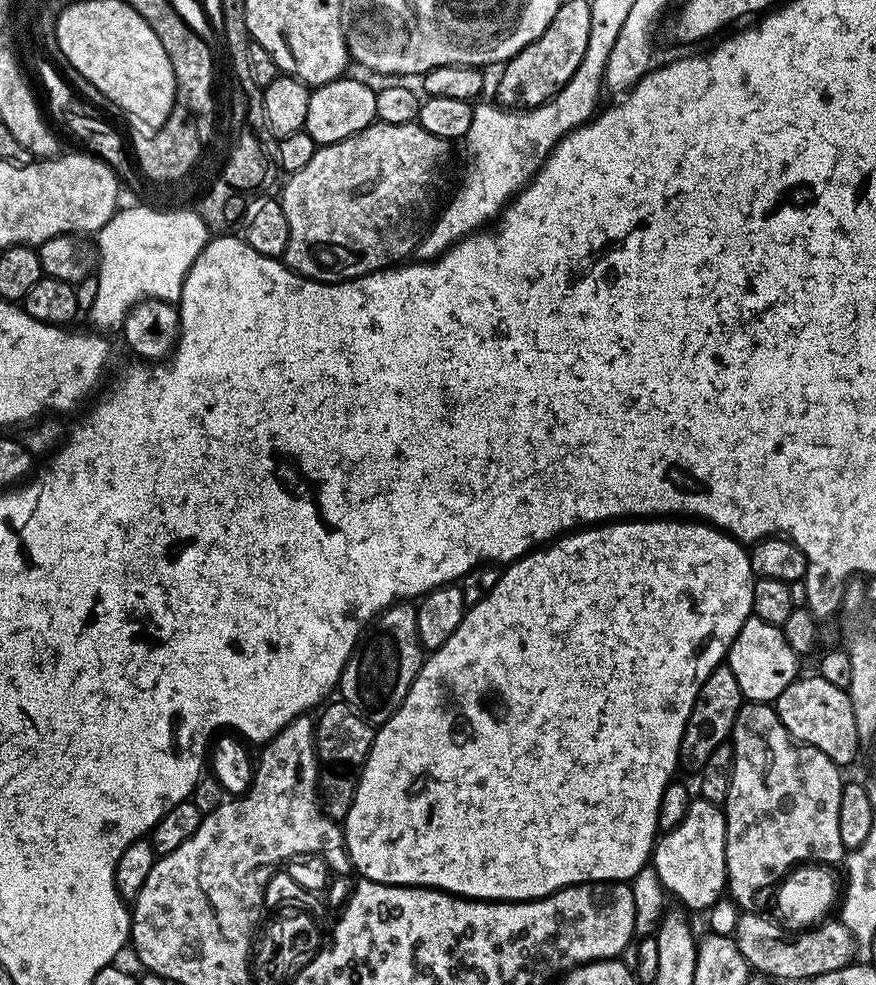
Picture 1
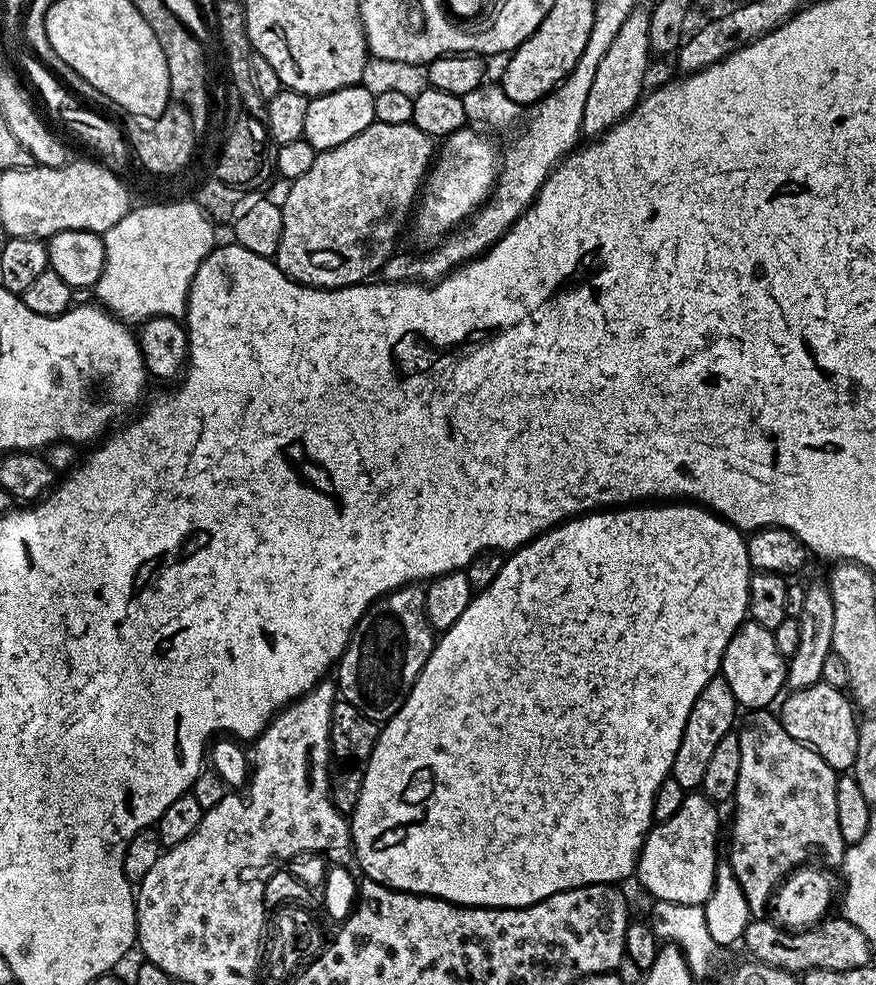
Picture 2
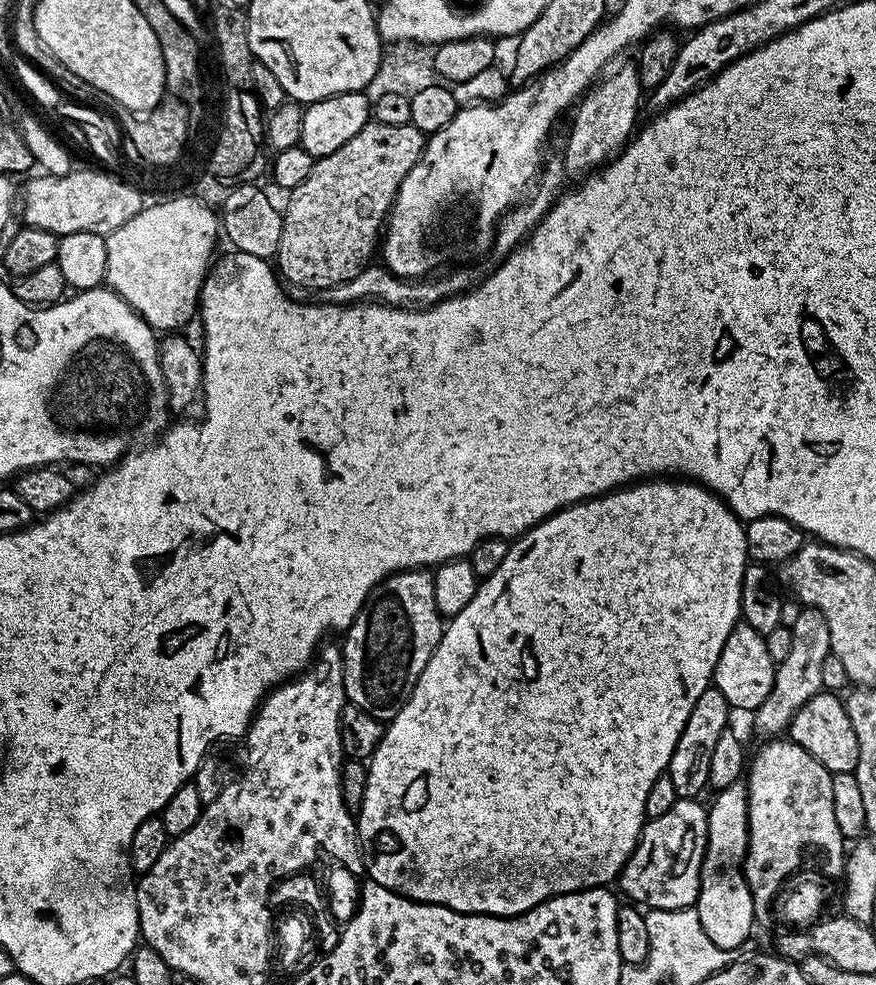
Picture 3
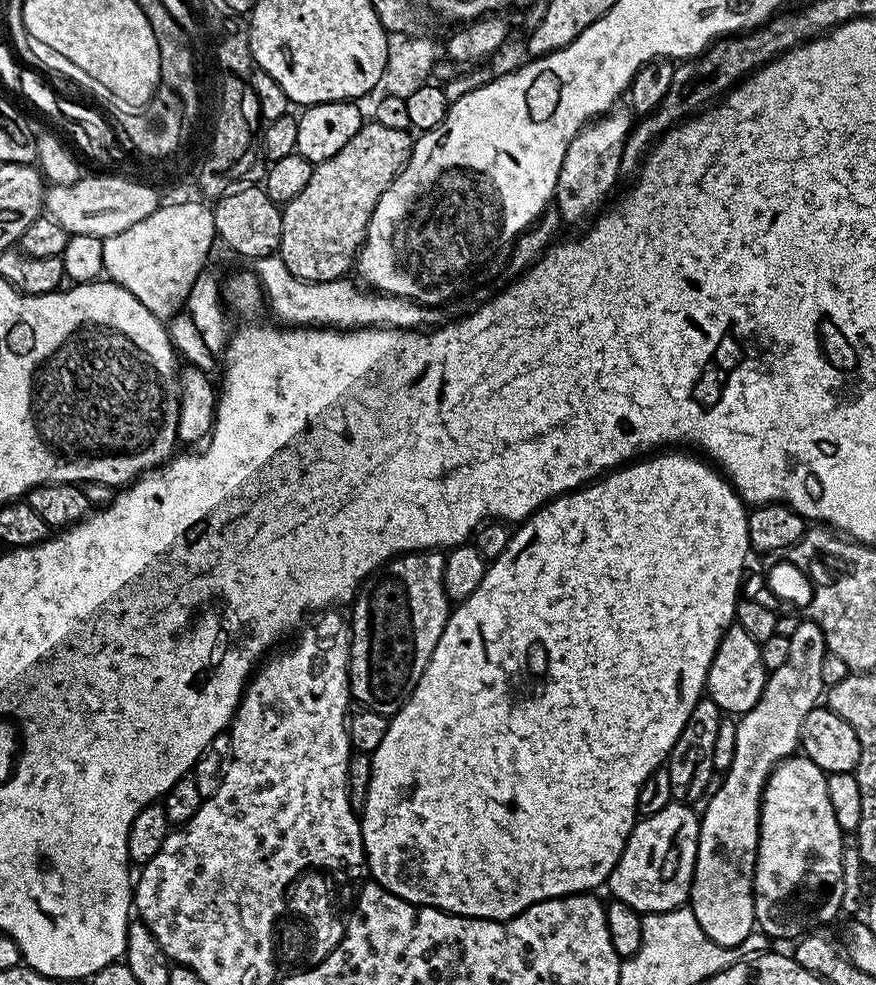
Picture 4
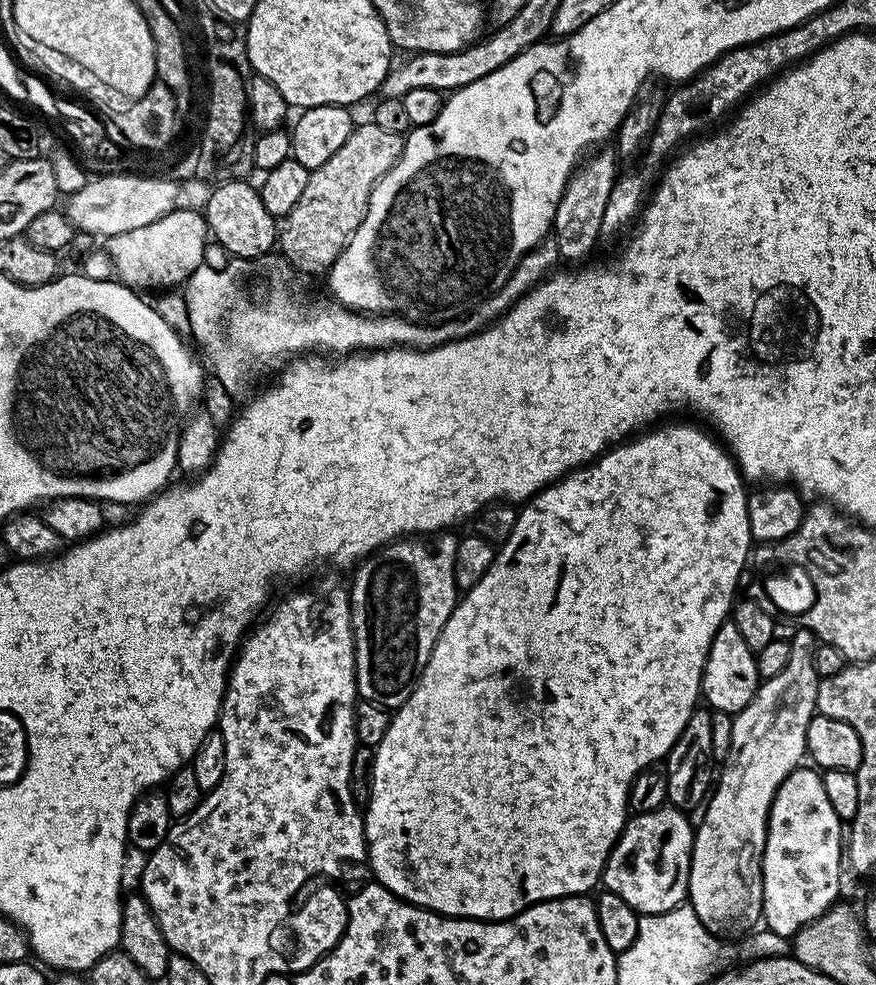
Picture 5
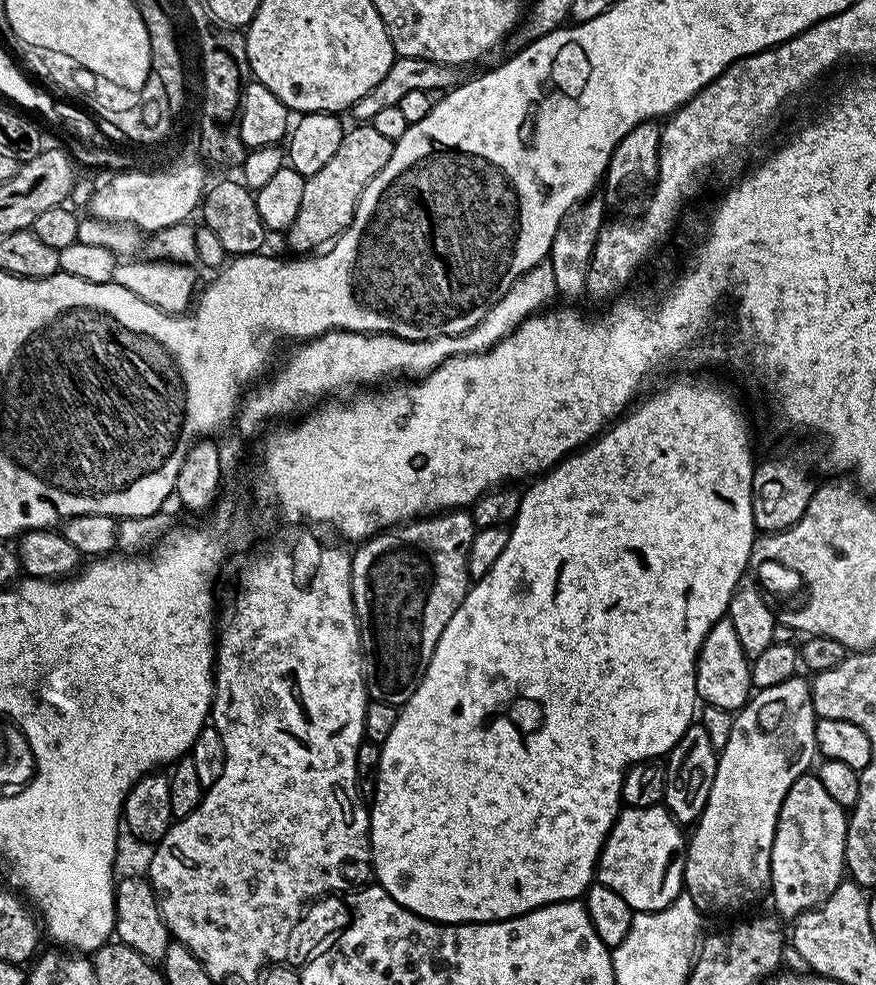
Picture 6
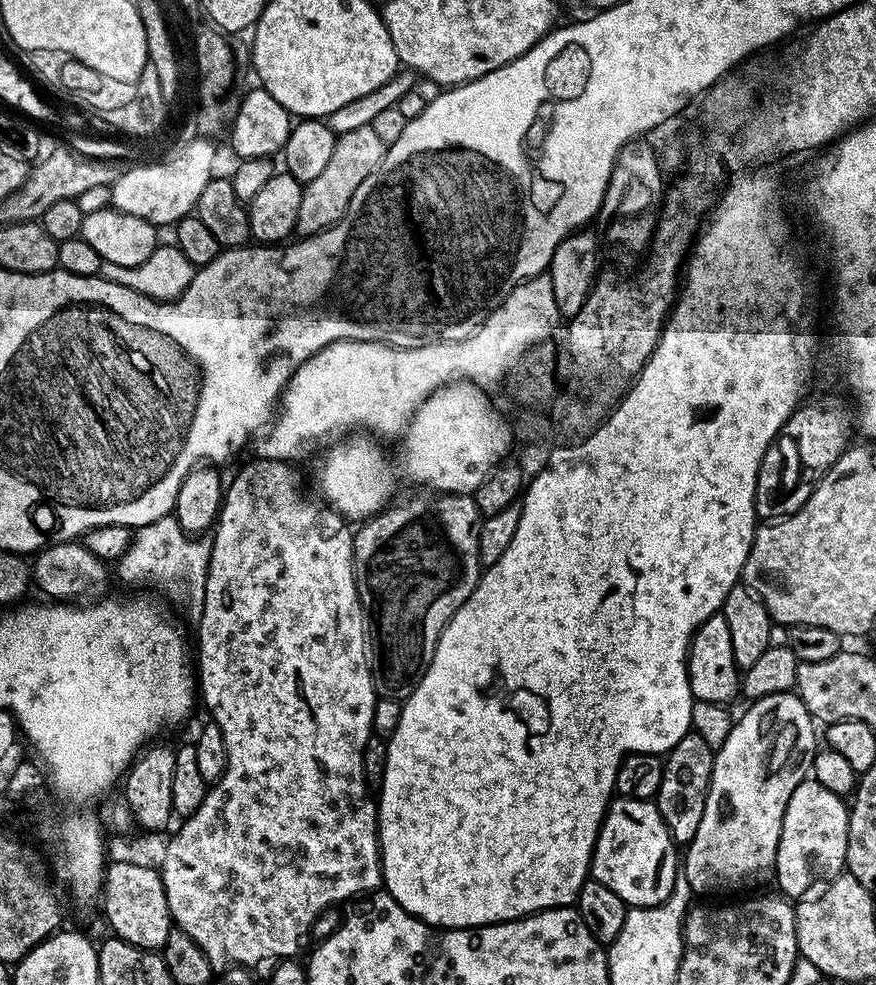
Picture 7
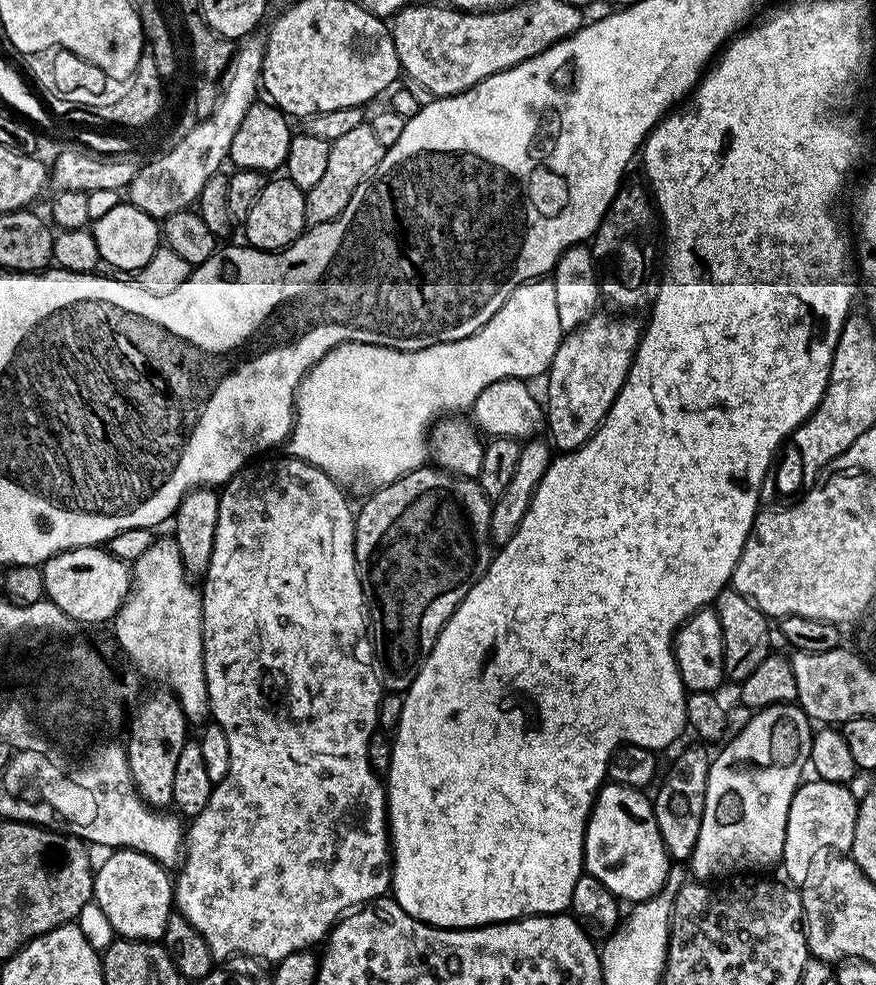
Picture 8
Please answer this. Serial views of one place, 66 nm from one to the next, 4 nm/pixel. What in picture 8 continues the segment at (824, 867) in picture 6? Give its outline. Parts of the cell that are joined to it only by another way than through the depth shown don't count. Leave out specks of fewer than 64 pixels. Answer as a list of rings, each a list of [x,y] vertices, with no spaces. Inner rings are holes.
[[[819,778],[805,779],[800,787],[796,789],[794,798],[790,802],[790,814],[786,818],[786,842],[784,843],[784,858],[782,869],[789,881],[796,886],[804,886],[809,883],[808,875],[816,864],[816,859],[829,848],[832,854],[851,853],[854,842],[854,822],[856,821],[856,810],[858,807],[857,793],[852,793],[851,787],[826,782]]]

